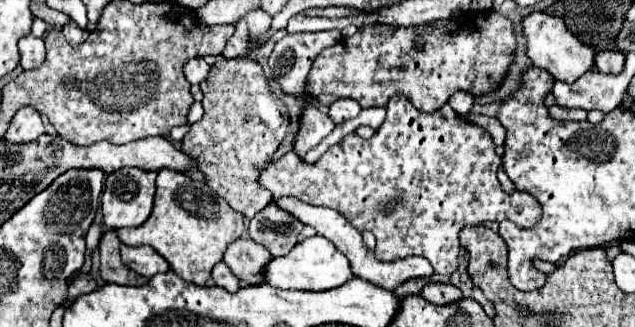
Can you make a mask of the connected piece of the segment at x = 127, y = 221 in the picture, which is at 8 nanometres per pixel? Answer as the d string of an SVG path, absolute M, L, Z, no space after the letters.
M123 168L123 170L107 176L101 206L103 206L105 224L109 228L141 226L151 216L153 196L155 196L155 176L157 176L157 172L147 172L141 168Z

